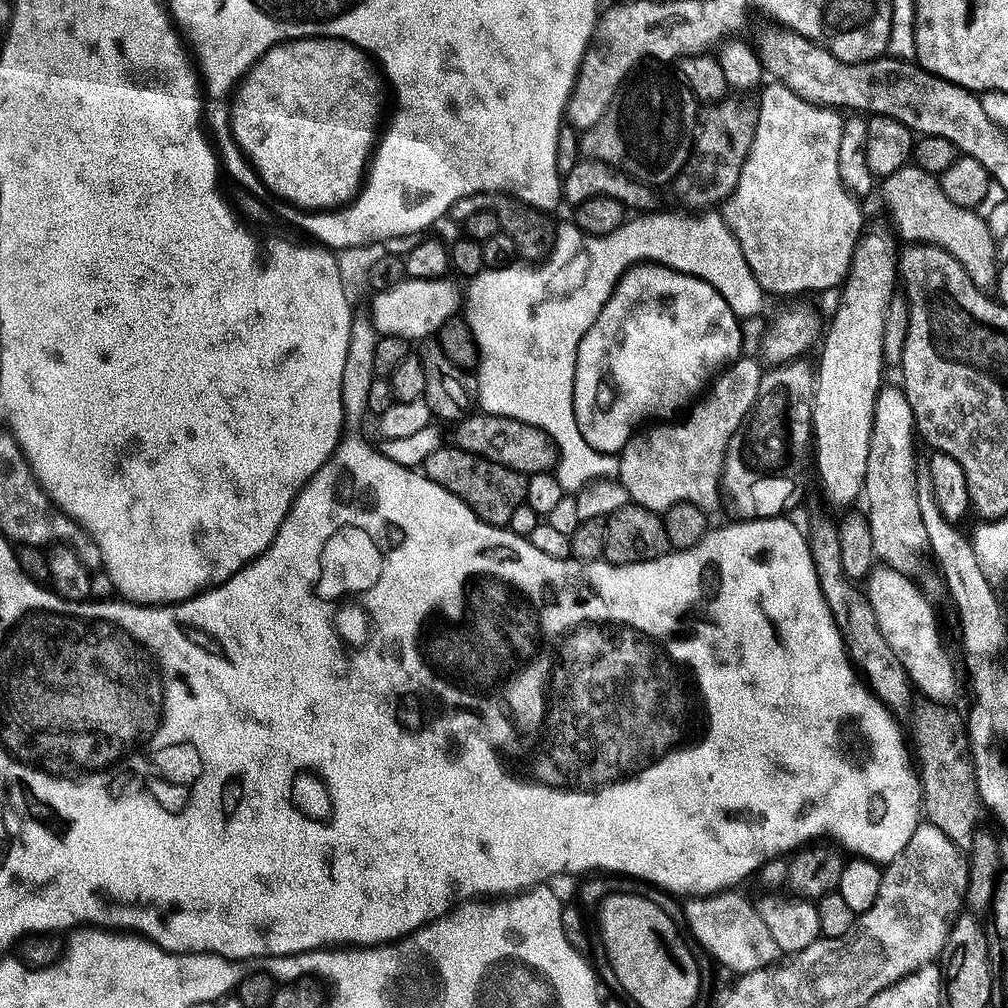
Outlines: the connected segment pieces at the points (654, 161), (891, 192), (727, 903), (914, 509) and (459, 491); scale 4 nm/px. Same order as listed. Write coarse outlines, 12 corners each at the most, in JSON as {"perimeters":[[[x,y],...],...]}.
{"perimeters":[[[664,68],[621,84],[585,157],[649,186],[687,168],[702,108]],[[909,166],[882,184],[901,241],[953,256],[985,290],[998,241],[979,211]],[[736,890],[692,898],[691,939],[745,976],[781,959]],[[876,399],[864,496],[875,559],[920,568],[916,415]],[[455,446],[423,464],[482,522],[508,528],[527,475]]]}

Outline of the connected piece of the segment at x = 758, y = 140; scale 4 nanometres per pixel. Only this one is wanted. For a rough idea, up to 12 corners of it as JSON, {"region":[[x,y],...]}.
{"region":[[772,82],[722,213],[765,293],[825,294],[866,232],[845,117]]}

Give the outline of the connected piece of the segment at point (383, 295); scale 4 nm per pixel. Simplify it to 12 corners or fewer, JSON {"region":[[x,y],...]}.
{"region":[[451,279],[410,280],[375,293],[381,336],[435,337],[457,319]]}

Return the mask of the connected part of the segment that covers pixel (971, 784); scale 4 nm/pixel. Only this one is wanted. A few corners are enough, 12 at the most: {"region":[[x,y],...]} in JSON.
{"region":[[927,698],[912,742],[927,821],[970,852],[982,803],[962,712]]}

